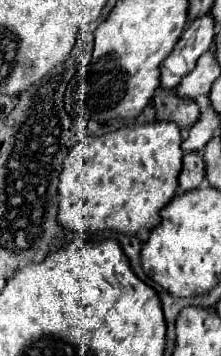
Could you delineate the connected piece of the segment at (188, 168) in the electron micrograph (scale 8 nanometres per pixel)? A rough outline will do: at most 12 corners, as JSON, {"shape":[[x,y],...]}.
{"shape":[[199,152],[183,156],[179,192],[205,184],[205,164]]}

